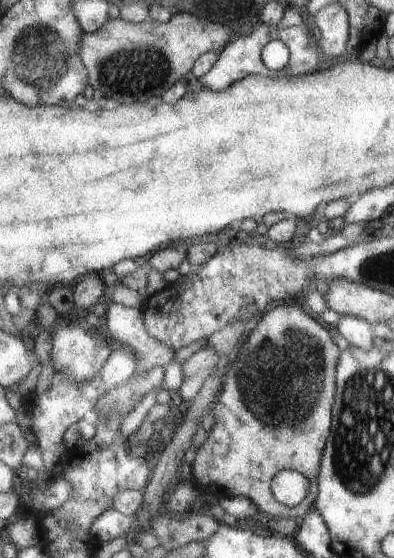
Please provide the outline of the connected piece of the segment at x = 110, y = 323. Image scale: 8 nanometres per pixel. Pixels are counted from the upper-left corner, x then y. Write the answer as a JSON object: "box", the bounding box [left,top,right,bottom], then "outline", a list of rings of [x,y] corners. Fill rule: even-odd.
{"box":[101,302,176,373],"outline":[[[109,302],[101,325],[111,339],[134,349],[138,357],[136,373],[146,373],[154,367],[166,366],[176,357],[174,347],[148,333],[141,307],[126,307]]]}

